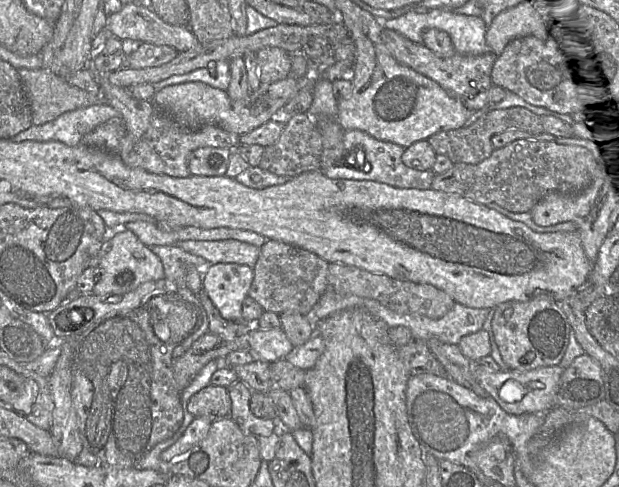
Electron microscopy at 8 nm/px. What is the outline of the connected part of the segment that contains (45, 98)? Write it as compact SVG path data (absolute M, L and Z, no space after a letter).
M18 69L20 79L29 98L32 109L32 123L42 125L62 114L80 108L104 103L102 92L92 93L70 85L66 79L46 69Z

